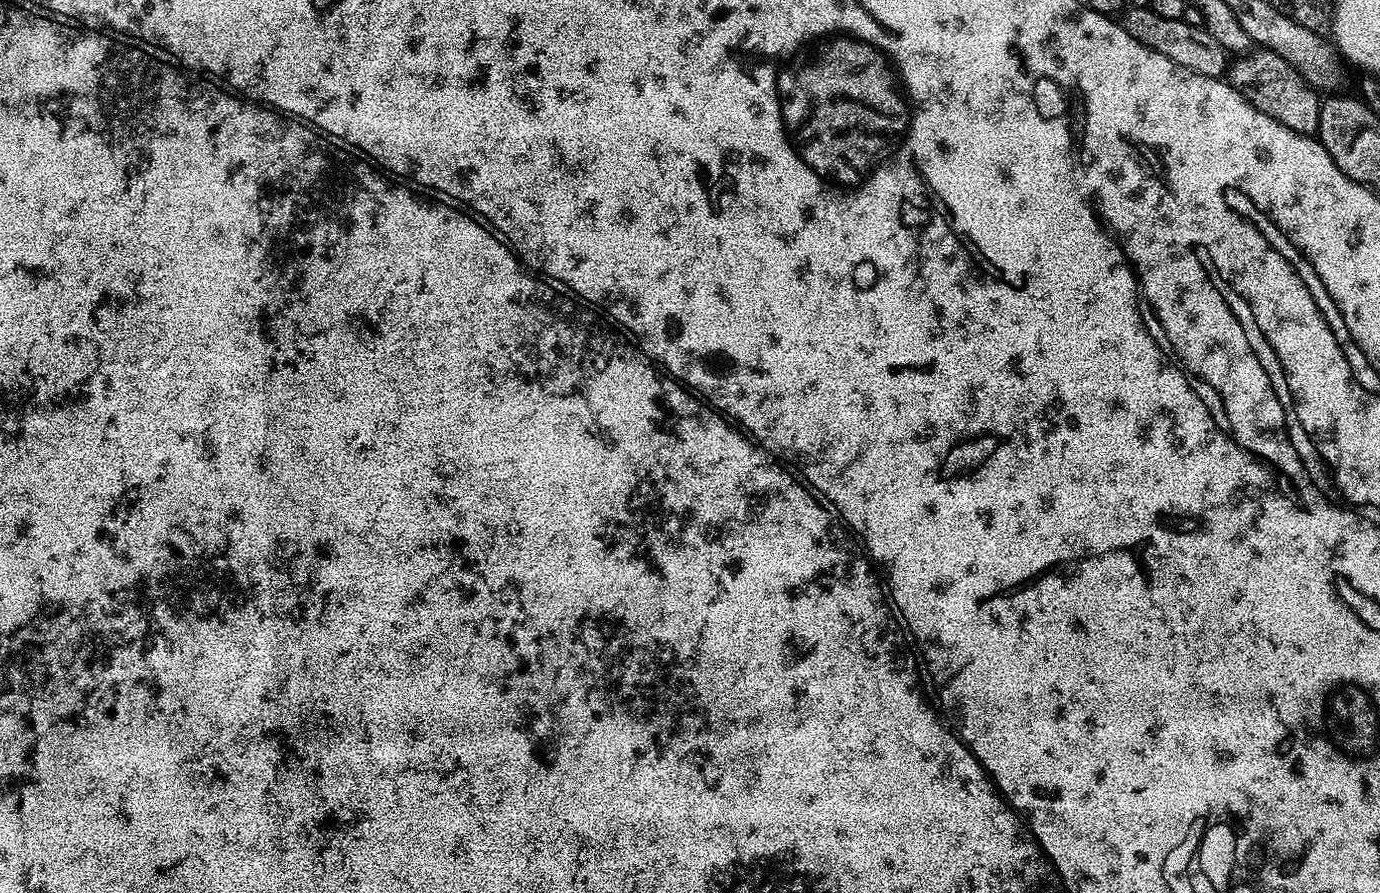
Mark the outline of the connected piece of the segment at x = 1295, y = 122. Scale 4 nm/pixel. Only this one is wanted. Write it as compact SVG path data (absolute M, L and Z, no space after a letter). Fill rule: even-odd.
M1249 50L1227 65L1226 79L1236 91L1241 92L1247 100L1262 114L1270 114L1282 126L1290 126L1303 136L1316 136L1320 127L1320 106L1322 96L1317 89L1306 81L1296 71L1290 62L1278 58L1278 54L1263 50Z

